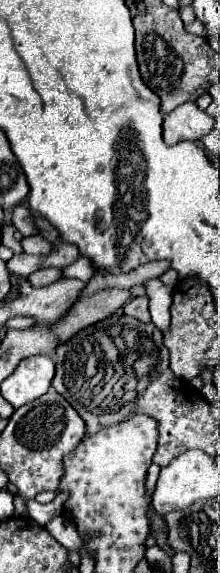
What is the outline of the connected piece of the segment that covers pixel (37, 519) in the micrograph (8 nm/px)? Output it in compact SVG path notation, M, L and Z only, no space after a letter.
M62 493L62 495L57 495L54 501L50 501L50 503L46 503L46 505L36 503L36 501L32 499L32 503L28 505L28 515L30 515L30 519L32 519L36 525L46 527L48 521L52 521L56 515L62 513L62 503L64 503L67 498L68 494Z

